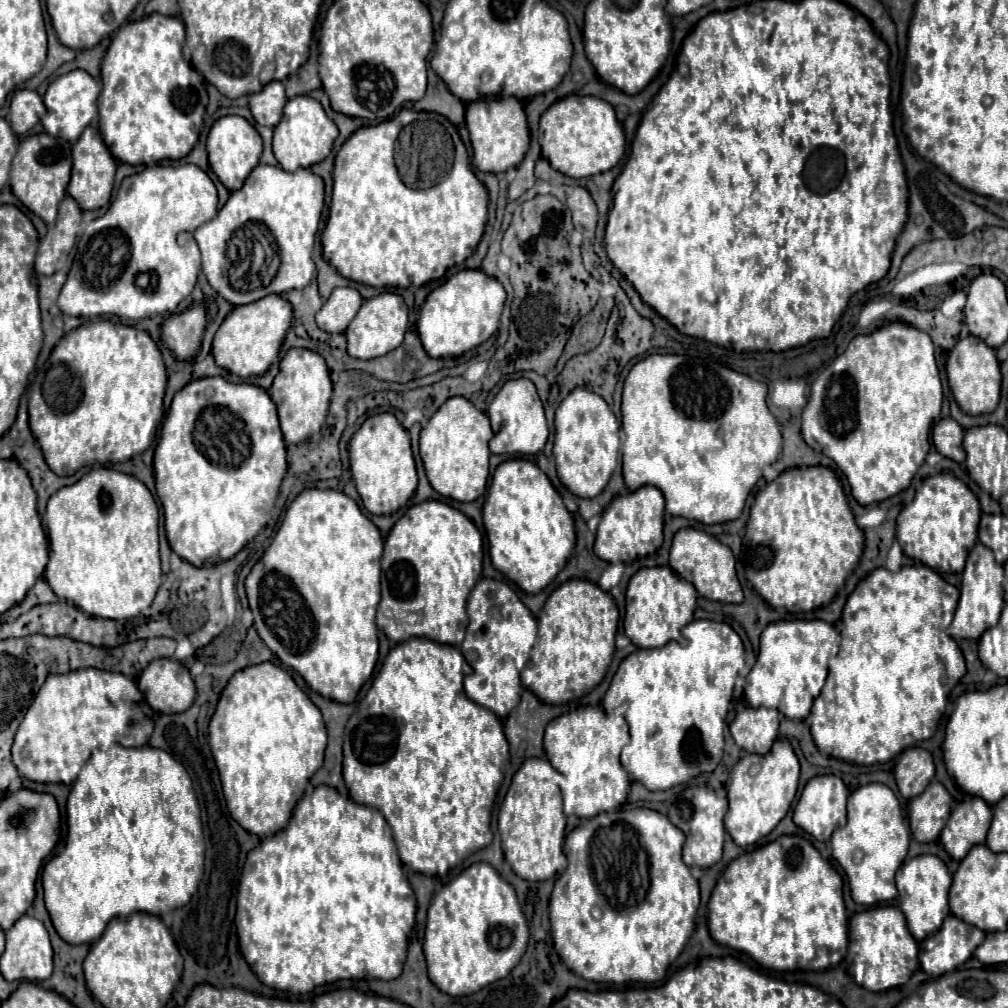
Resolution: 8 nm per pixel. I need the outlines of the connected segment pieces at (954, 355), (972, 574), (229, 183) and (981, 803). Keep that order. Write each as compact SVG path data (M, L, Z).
M964 337L956 343L956 347L950 351L946 361L946 373L948 373L948 385L950 391L958 403L958 407L968 415L982 415L992 413L998 407L1000 401L1000 363L996 359L996 351L988 347L978 337Z
M976 543L976 547L970 551L968 561L966 561L966 569L962 573L962 587L960 587L960 601L952 619L952 627L948 627L948 635L952 635L954 639L972 639L978 641L980 635L988 629L994 627L1000 619L1000 611L1004 607L1004 599L1002 599L1002 581L1004 581L1004 569L1002 565L996 563L992 551L988 547L984 547L982 543Z
M228 115L218 119L208 135L208 161L210 161L210 169L216 173L216 177L222 181L222 185L228 191L236 191L242 187L244 179L250 175L250 171L258 165L260 155L262 155L262 139L256 133L256 129L242 117L236 115Z
M970 797L952 809L940 843L952 859L960 861L976 843L984 843L988 823L992 823L990 805L980 797Z

